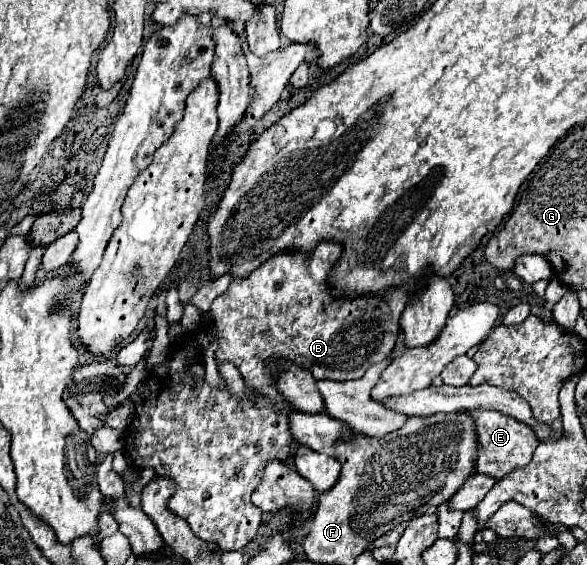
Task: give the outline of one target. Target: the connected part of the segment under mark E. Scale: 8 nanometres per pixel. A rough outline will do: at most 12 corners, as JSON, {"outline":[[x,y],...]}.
{"outline":[[468,410],[480,444],[474,472],[500,480],[540,442],[494,410]]}

